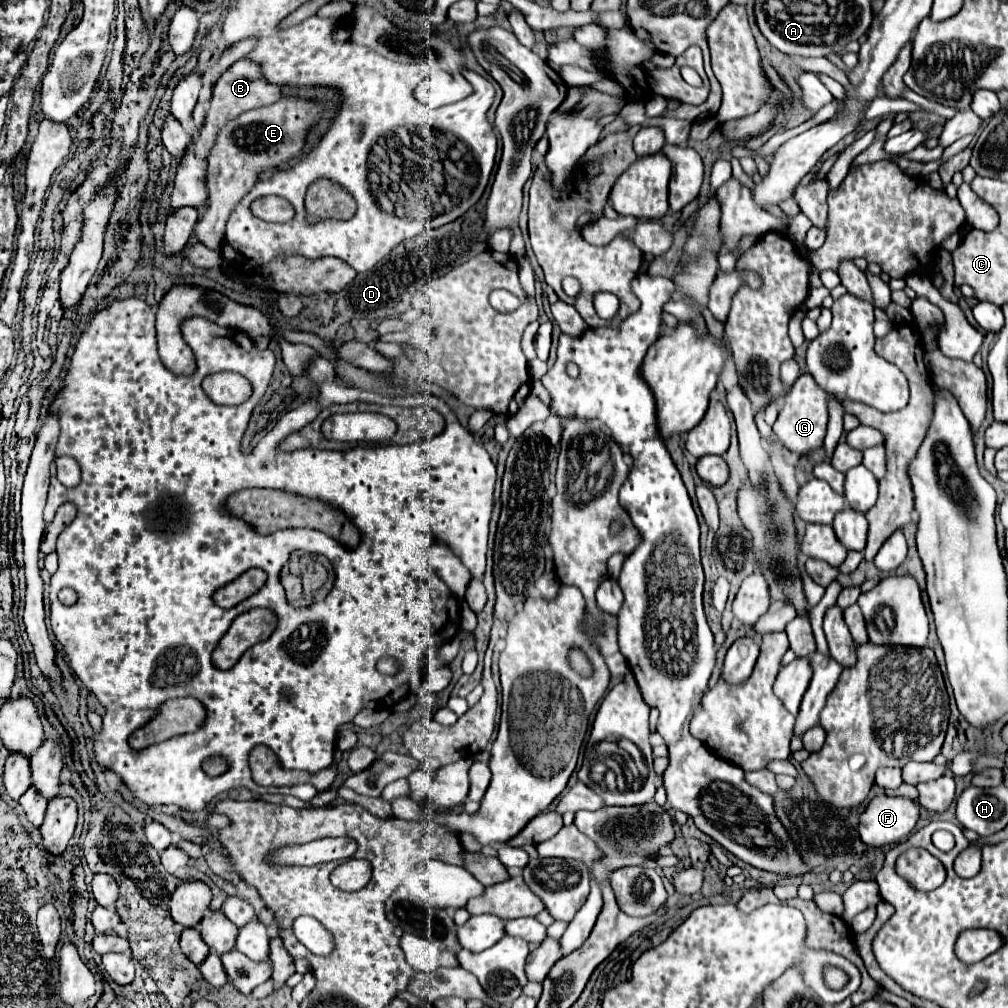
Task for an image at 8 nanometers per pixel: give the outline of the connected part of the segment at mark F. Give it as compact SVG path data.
M877 795L859 817L859 835L871 847L899 843L919 819L919 805L905 797Z

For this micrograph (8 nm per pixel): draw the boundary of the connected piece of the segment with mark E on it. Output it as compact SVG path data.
M279 99L273 105L251 109L239 117L227 121L217 137L215 145L207 155L207 189L209 189L209 207L205 209L199 223L193 227L193 235L199 243L207 245L213 251L221 249L225 223L233 207L241 201L245 193L257 183L261 169L277 167L293 157L297 157L305 143L307 129L319 119L321 107L315 101L303 99Z

